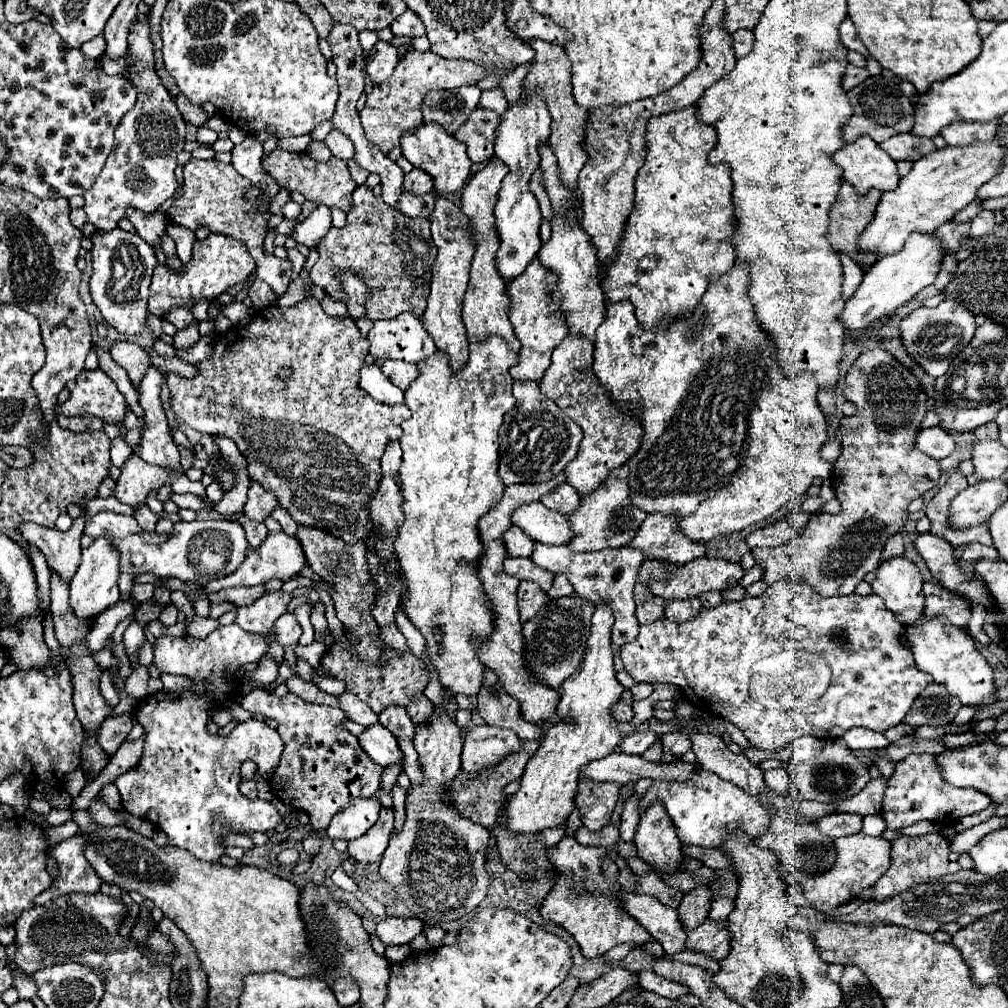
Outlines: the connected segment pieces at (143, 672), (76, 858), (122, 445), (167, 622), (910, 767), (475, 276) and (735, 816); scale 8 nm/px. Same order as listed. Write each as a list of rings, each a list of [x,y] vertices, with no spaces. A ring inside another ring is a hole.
[[[133,667],[131,675],[125,679],[125,691],[131,697],[141,699],[143,695],[147,695],[147,681],[149,681],[147,667]]]
[[[77,833],[71,839],[65,839],[55,845],[53,857],[59,863],[59,877],[53,881],[51,889],[37,895],[33,899],[33,905],[43,905],[47,901],[53,901],[53,897],[65,895],[65,893],[97,893],[101,887],[101,879],[85,859],[85,845],[87,845],[87,833]]]
[[[117,423],[117,427],[119,427],[119,437],[115,437],[111,441],[111,461],[113,461],[113,465],[117,469],[121,469],[121,465],[131,457],[133,447],[123,439],[123,433],[127,433],[125,425],[123,423]]]
[[[169,605],[163,608],[158,620],[164,626],[171,626],[177,622],[178,609],[174,605]]]
[[[909,757],[909,761],[901,761],[895,765],[895,773],[887,783],[887,791],[883,797],[883,819],[889,829],[899,829],[913,825],[917,821],[949,821],[961,819],[965,815],[979,813],[991,805],[991,797],[977,789],[959,789],[943,781],[941,773],[937,773],[933,765],[933,757]]]
[[[493,157],[477,175],[471,177],[471,181],[467,183],[467,187],[463,189],[461,195],[461,209],[463,213],[471,219],[473,231],[475,231],[475,257],[471,263],[471,279],[469,279],[469,287],[465,291],[463,297],[463,323],[467,329],[467,341],[469,343],[481,343],[491,335],[499,335],[505,339],[505,343],[509,345],[509,349],[513,353],[517,353],[521,349],[515,333],[513,333],[513,325],[507,317],[507,307],[509,307],[509,299],[505,293],[505,279],[499,275],[497,267],[495,267],[495,255],[499,249],[499,237],[497,237],[497,227],[495,227],[495,217],[493,217],[493,207],[497,203],[499,197],[499,189],[501,189],[501,181],[503,177],[509,173],[507,165],[503,161],[499,161],[499,157]]]
[[[699,771],[693,775],[691,781],[653,781],[653,785],[641,799],[639,809],[645,809],[645,805],[649,805],[653,797],[661,797],[661,801],[665,801],[665,809],[673,819],[679,841],[683,845],[719,847],[721,841],[727,837],[727,823],[739,823],[739,827],[751,837],[761,837],[767,833],[765,821],[769,821],[769,813],[761,809],[761,801],[757,801],[757,797],[749,797],[743,789],[737,789],[737,785],[721,781],[715,773]]]

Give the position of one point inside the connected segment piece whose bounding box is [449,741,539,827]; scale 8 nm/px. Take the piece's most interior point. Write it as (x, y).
(478, 795)

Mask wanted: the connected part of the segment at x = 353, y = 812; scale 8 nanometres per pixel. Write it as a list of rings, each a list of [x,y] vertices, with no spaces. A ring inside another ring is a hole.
[[[359,797],[359,799],[351,801],[343,811],[339,811],[331,819],[325,833],[331,839],[343,839],[343,841],[357,839],[375,825],[375,821],[379,817],[379,809],[381,809],[381,805],[375,799]]]

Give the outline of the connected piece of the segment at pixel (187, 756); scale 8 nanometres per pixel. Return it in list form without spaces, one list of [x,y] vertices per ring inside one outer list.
[[[231,623],[227,627],[217,627],[211,635],[205,639],[193,639],[193,637],[169,637],[163,635],[157,639],[155,649],[155,665],[161,673],[171,675],[183,675],[191,679],[189,689],[183,689],[179,693],[171,691],[159,691],[153,697],[147,697],[145,703],[137,705],[137,721],[145,729],[145,749],[143,757],[137,763],[135,769],[123,773],[117,777],[115,785],[121,793],[123,809],[131,815],[137,815],[141,819],[147,819],[149,823],[157,825],[161,831],[169,835],[169,843],[193,853],[195,857],[203,861],[217,863],[219,857],[225,853],[221,847],[221,837],[241,831],[269,831],[275,829],[283,819],[279,811],[269,801],[249,801],[239,793],[239,767],[245,759],[253,755],[269,755],[271,749],[263,741],[277,741],[277,759],[281,759],[283,753],[283,741],[279,733],[269,727],[265,721],[245,721],[239,723],[227,737],[211,737],[207,733],[207,721],[209,721],[209,705],[211,703],[223,703],[233,701],[239,695],[239,685],[231,685],[237,671],[247,665],[259,661],[259,655],[263,655],[269,647],[269,639],[249,633],[241,629],[239,625]]]

